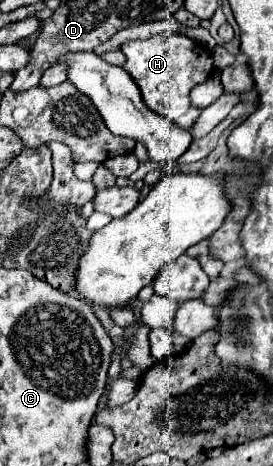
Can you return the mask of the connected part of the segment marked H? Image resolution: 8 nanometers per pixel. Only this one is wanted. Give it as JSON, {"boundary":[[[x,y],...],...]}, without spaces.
{"boundary":[[[171,31],[159,33],[151,39],[129,41],[121,47],[121,51],[127,55],[127,63],[123,69],[137,83],[145,105],[151,111],[169,119],[171,123],[177,123],[181,129],[191,129],[195,125],[195,119],[201,115],[201,109],[191,105],[189,93],[195,85],[209,79],[213,71],[211,53],[203,45],[191,41],[189,37]]]}

